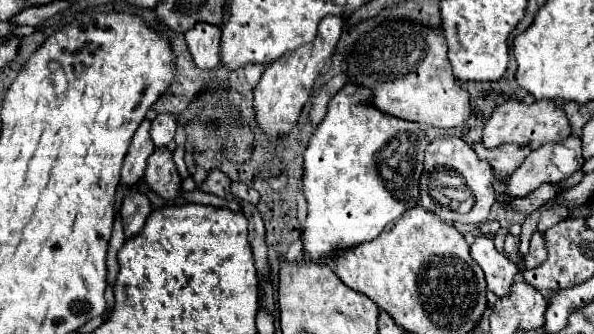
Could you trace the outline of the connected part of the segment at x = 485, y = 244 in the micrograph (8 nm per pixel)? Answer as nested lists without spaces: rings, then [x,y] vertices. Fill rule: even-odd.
[[[478,236],[474,240],[472,258],[484,270],[488,290],[494,292],[498,298],[506,298],[510,294],[510,286],[514,282],[514,276],[518,274],[518,268],[494,248],[492,238],[488,236]]]

